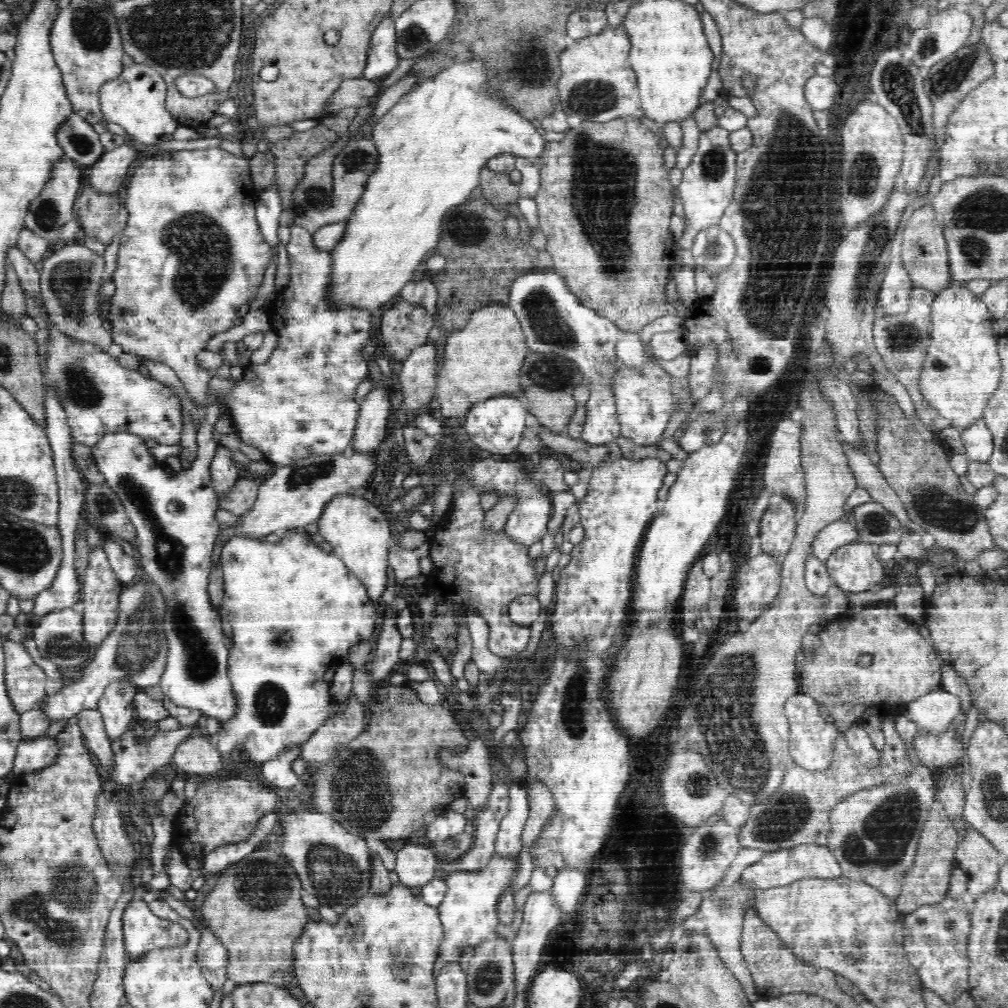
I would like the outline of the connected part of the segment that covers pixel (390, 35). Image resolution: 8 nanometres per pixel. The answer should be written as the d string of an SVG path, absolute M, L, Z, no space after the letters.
M389 11L374 29L363 76L373 80L375 77L389 75L399 65L400 59L396 54L395 17Z

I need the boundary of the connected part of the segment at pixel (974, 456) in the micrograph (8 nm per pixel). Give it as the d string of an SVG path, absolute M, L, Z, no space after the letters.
M978 417L961 429L960 442L964 445L964 454L968 460L988 461L995 449L994 439L983 417Z

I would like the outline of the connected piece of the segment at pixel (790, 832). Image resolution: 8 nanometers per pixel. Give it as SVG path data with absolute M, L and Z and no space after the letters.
M885 719L880 728L885 737L886 748L879 752L876 765L864 765L856 750L848 745L843 733L839 733L833 741L833 758L826 769L808 769L790 761L786 765L780 787L774 793L754 800L749 807L748 820L737 832L738 844L767 853L796 844L826 846L826 835L829 832L828 814L832 806L845 796L864 788L871 788L881 782L898 782L905 769L909 768L909 761L905 759L905 748L902 748L894 722Z

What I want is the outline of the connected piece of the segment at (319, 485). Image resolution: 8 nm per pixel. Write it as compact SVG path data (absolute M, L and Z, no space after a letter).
M349 447L346 451L330 455L314 455L300 458L288 466L274 468L267 476L258 481L259 493L253 509L241 517L239 527L230 529L224 527L220 535L223 540L240 534L260 538L271 532L283 533L289 529L300 527L317 521L327 508L327 504L339 498L340 495L352 495L354 490L360 490L368 484L370 476L378 468L376 451Z

